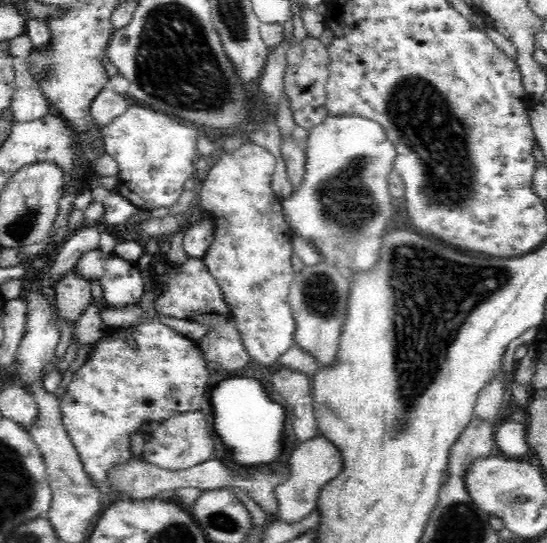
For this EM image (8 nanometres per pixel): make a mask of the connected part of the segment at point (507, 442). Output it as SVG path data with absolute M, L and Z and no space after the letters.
M514 420L501 424L495 432L497 453L508 459L520 460L529 450L526 434L526 424L514 422Z

